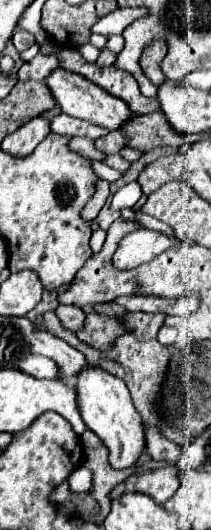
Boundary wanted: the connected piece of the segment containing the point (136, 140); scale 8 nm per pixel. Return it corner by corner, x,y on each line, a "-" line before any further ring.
160,112
134,116
122,130
130,138
128,146
138,150
154,150
158,146
180,148
182,144
188,144
188,136
176,132

